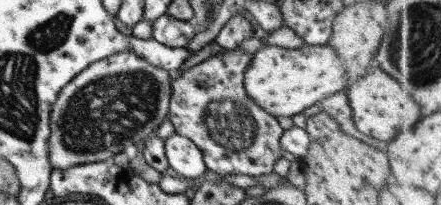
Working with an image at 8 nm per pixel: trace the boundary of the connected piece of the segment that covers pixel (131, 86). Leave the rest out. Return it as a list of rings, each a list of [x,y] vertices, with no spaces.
[[[120,51],[104,59],[88,64],[64,88],[58,91],[51,106],[47,138],[48,163],[54,169],[64,169],[70,165],[109,161],[116,153],[122,152],[130,144],[140,145],[151,131],[166,118],[171,95],[168,72],[150,65],[148,61],[136,58],[132,51]]]

